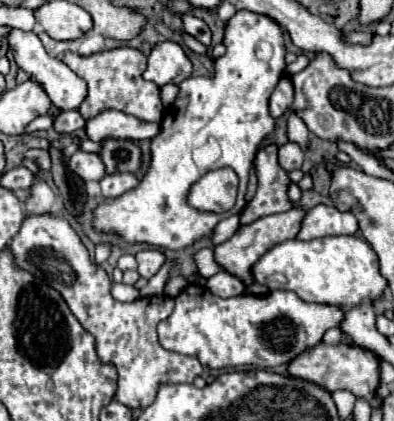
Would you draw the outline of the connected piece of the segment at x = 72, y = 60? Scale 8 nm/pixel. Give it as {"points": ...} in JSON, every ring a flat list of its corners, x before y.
{"points":[[116,47,116,49,88,55,88,57,78,57,74,53,66,53,64,63,68,63,68,67,88,83,88,99,78,109,84,119,98,115,104,109,118,109,118,111,138,117,140,121,160,123,160,119,164,115,164,105,160,101,160,87,152,81,142,79,142,71,146,67,146,57,138,49]]}

